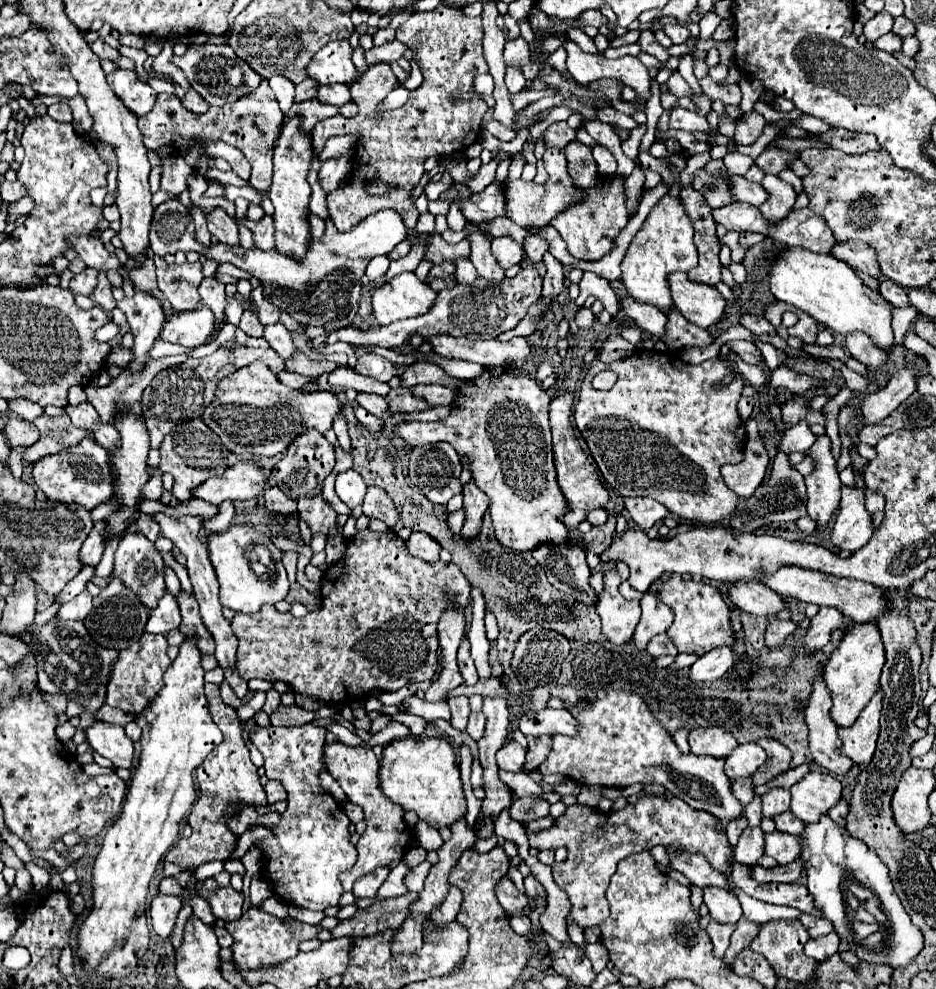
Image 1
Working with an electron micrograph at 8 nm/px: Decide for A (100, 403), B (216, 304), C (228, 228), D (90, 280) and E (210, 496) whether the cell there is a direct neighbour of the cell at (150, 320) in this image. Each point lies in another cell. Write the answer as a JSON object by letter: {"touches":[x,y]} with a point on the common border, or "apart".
{"A":{"touches":[140,371]},"B":"apart","C":"apart","D":"apart","E":"apart"}

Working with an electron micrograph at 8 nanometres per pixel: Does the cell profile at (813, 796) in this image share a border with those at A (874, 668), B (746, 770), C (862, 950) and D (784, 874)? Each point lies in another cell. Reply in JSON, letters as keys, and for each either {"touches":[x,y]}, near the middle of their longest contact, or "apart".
{"A":"apart","B":"apart","C":{"touches":[817,820]},"D":"apart"}

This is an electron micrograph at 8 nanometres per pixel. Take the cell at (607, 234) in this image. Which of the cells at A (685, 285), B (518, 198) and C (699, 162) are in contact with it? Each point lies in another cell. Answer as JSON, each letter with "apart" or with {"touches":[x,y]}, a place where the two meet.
{"A":"apart","B":{"touches":[568,205]},"C":"apart"}

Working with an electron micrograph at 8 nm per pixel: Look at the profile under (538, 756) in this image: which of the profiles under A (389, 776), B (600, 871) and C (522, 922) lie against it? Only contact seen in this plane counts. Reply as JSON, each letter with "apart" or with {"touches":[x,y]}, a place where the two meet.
{"A":"apart","B":"apart","C":"apart"}

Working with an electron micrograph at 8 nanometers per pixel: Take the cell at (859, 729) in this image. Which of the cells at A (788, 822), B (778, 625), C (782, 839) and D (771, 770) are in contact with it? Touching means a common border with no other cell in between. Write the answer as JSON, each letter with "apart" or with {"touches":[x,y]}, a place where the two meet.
{"A":"apart","B":"apart","C":"apart","D":"apart"}

